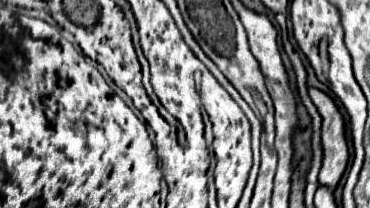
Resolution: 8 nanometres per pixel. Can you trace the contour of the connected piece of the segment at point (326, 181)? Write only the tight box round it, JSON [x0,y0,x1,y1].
[308,87,348,187]

